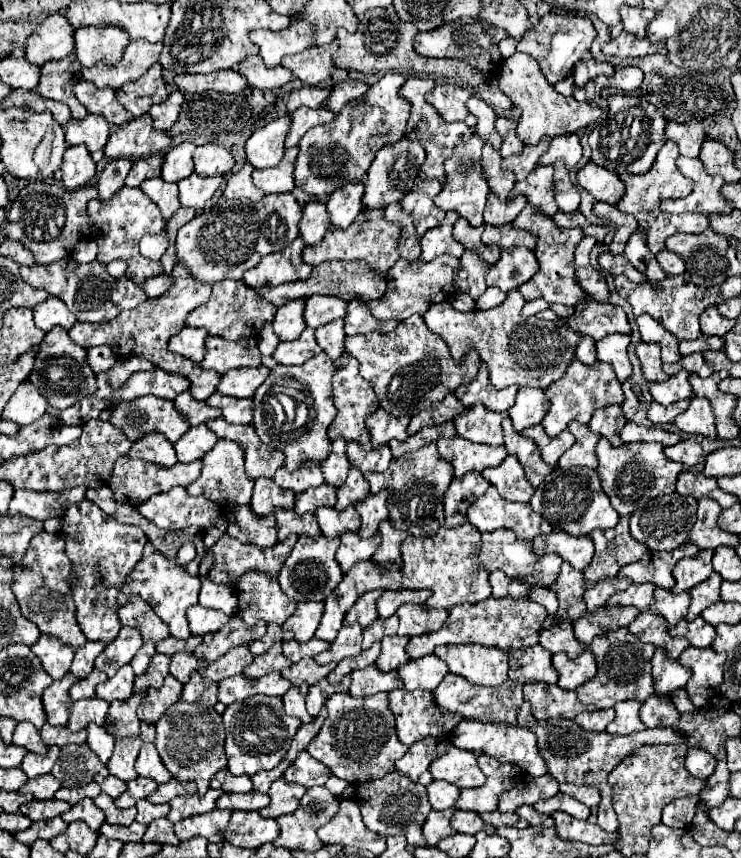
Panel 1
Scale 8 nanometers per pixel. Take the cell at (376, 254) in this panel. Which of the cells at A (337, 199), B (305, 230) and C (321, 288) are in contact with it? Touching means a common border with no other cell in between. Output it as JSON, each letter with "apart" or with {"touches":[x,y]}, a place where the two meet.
{"A":{"touches":[350,223]},"B":{"touches":[321,240]},"C":{"touches":[353,261]}}

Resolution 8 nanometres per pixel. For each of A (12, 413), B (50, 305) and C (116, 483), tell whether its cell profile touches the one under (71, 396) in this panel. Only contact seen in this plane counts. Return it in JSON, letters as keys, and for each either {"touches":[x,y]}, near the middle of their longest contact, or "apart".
{"A":{"touches":[39,391]},"B":{"touches":[58,326]},"C":"apart"}

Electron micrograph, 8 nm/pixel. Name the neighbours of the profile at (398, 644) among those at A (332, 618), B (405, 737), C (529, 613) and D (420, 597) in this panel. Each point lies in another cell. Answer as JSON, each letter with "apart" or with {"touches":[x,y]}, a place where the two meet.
{"A":"apart","B":"apart","C":{"touches":[406,651]},"D":"apart"}

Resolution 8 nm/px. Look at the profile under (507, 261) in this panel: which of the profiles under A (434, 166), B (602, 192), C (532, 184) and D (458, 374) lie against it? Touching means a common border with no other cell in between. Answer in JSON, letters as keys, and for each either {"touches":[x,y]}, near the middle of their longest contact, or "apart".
{"A":"apart","B":"apart","C":"apart","D":"apart"}

